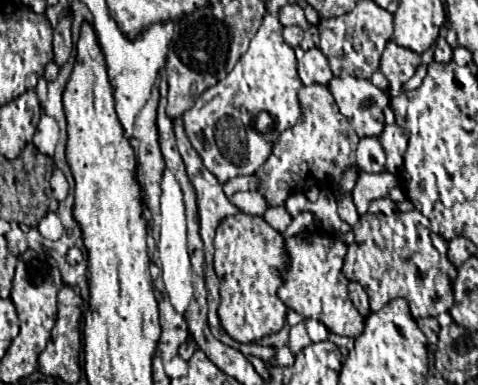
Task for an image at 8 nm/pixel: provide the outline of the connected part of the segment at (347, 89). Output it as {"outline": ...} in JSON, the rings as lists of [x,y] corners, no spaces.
{"outline":[[[334,77],[328,83],[336,105],[342,115],[348,117],[358,137],[380,135],[384,129],[384,107],[388,105],[388,95],[372,85],[370,79],[356,77]]]}

